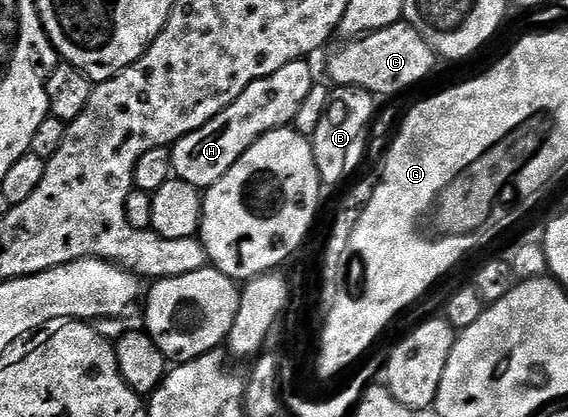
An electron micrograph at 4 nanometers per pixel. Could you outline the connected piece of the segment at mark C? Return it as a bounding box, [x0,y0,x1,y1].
[327,20,437,94]

